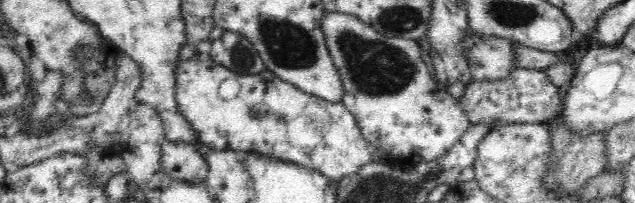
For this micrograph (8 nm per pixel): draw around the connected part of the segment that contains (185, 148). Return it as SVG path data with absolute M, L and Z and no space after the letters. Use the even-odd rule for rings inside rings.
M164 141L160 167L170 178L198 183L208 177L208 162L192 142Z

